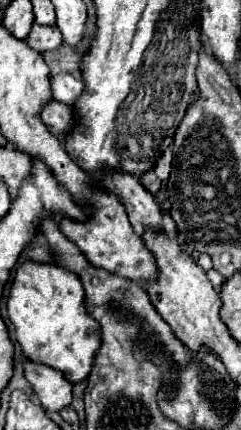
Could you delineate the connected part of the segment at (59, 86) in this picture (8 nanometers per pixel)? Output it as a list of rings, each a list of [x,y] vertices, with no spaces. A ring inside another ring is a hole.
[[[56,74],[50,78],[52,98],[68,106],[72,106],[78,100],[78,96],[82,94],[82,88],[84,88],[84,82],[74,74]]]

